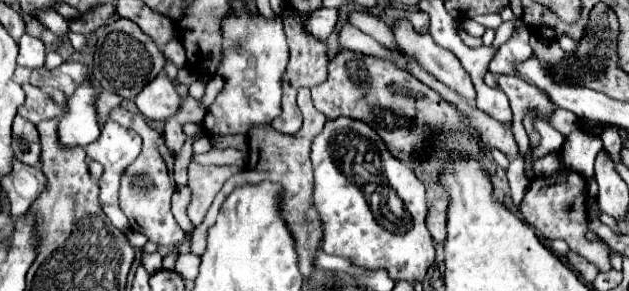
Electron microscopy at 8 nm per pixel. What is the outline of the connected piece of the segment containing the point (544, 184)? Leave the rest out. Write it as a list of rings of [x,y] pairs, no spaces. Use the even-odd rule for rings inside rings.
[[[565,166],[555,172],[549,178],[533,180],[527,188],[527,194],[521,202],[521,214],[527,224],[531,224],[539,234],[543,234],[549,240],[565,240],[573,252],[583,256],[587,262],[595,264],[601,272],[611,270],[609,262],[609,246],[603,240],[587,240],[587,186],[585,178],[573,170],[567,170]]]

